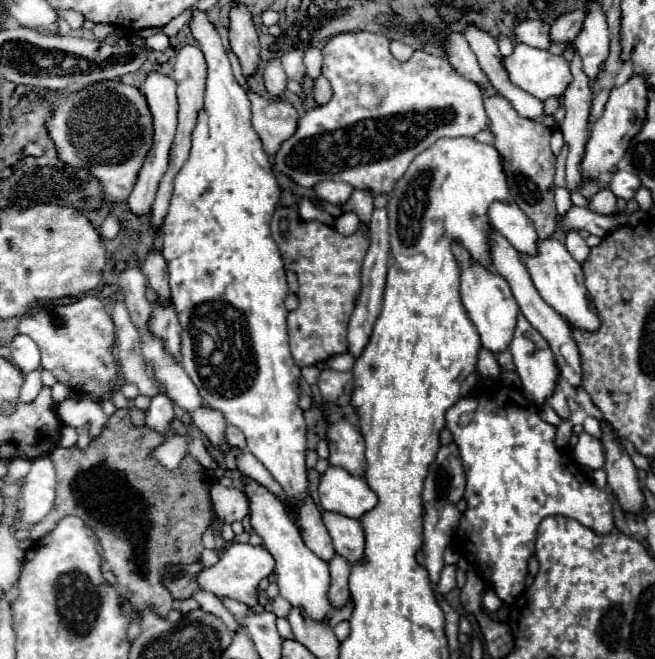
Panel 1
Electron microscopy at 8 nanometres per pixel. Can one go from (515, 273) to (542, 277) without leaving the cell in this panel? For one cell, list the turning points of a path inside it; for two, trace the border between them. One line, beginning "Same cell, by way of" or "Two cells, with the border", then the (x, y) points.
Two cells, with the border (521, 254), (521, 261), (525, 264), (541, 297), (559, 315), (562, 315), (570, 323), (571, 327)

